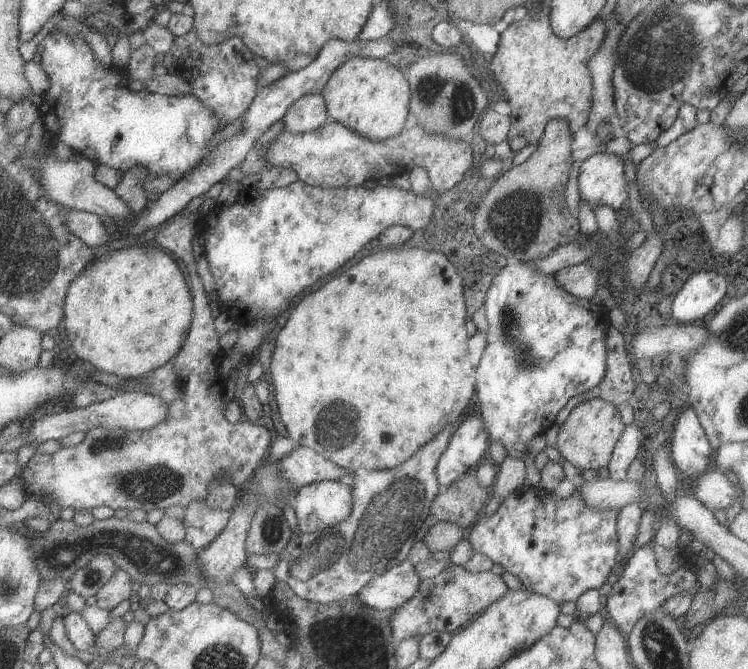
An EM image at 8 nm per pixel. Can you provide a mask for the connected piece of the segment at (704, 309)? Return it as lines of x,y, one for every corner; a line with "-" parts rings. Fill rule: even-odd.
715,272
692,274
673,297
670,321
701,323
728,297
729,283

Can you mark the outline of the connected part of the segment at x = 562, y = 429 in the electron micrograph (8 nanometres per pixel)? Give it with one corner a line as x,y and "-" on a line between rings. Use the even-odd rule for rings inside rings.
599,398
585,400
574,406
565,418
565,422
559,426
554,446
557,452
575,468
581,471
588,468
597,471
607,466
623,427
616,406

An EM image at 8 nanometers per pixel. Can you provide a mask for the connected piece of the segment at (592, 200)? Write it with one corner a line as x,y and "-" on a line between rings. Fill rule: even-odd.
596,152
579,164
579,198
589,206
609,206
613,211
626,205
627,192
623,157

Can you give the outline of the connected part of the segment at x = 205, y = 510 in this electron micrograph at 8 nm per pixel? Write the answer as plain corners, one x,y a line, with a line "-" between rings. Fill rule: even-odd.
197,500
185,508
187,542
197,550
207,548
225,530
233,516
232,510
213,510
205,500

